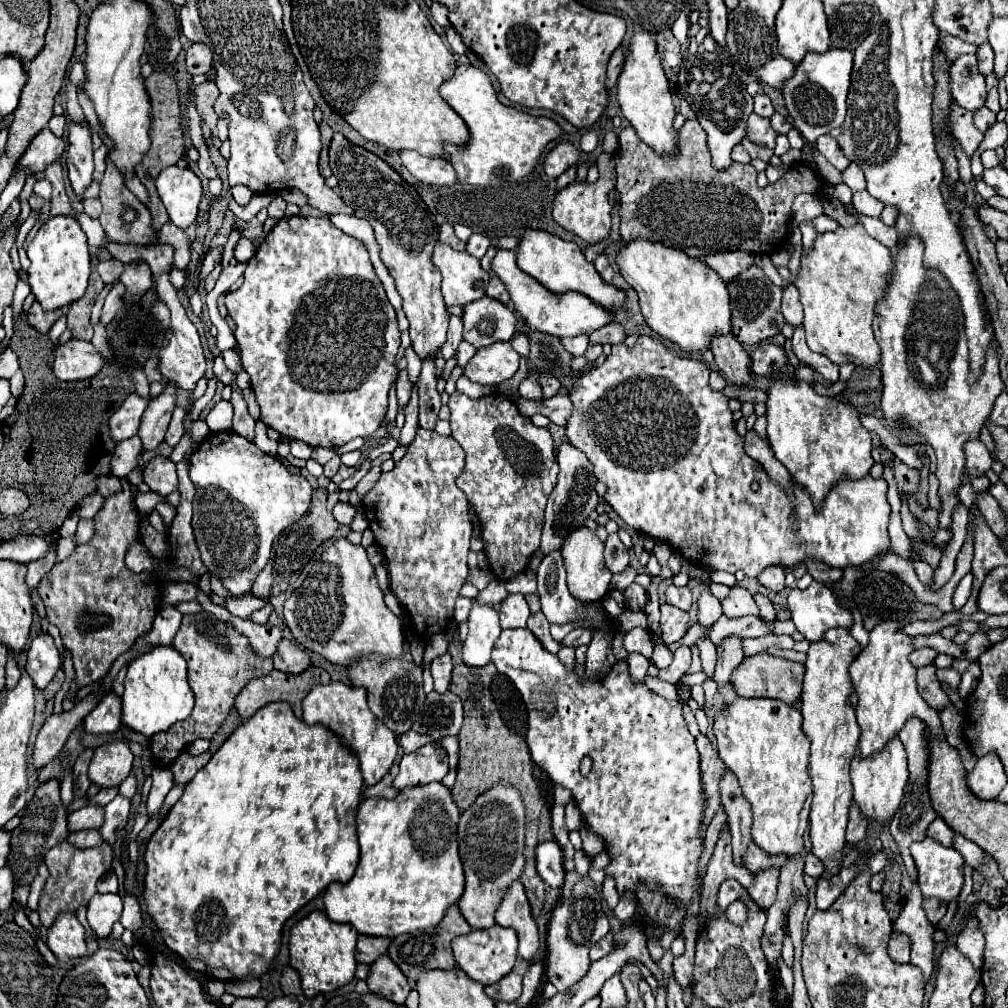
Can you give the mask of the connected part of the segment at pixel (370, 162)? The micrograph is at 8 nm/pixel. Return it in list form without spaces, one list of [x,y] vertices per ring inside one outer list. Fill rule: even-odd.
[[[341,132],[333,134],[329,146],[329,162],[333,176],[339,180],[341,196],[347,206],[355,208],[355,216],[367,220],[381,248],[381,260],[395,280],[397,292],[403,298],[403,310],[409,320],[413,350],[419,358],[437,352],[447,334],[449,314],[441,294],[441,272],[431,262],[433,248],[439,240],[439,226],[433,214],[425,208],[419,192],[407,184],[387,162],[373,152],[353,146]]]

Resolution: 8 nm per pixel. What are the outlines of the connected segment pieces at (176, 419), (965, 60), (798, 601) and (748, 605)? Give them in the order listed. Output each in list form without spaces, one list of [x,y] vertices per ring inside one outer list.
[[[177,406],[175,412],[173,412],[173,418],[171,418],[167,436],[165,436],[165,442],[167,442],[169,446],[175,446],[175,444],[181,440],[183,432],[185,432],[185,428],[183,428],[183,420],[185,420],[185,416],[187,416],[187,412],[185,412],[183,408]]]
[[[961,54],[957,60],[953,60],[949,78],[951,96],[959,106],[977,110],[985,104],[985,78],[979,74],[975,54]]]
[[[811,582],[811,586],[805,590],[793,588],[787,596],[787,602],[791,620],[809,642],[823,640],[825,632],[831,628],[851,630],[853,626],[851,610],[845,608],[821,582]]]
[[[733,586],[729,592],[729,596],[723,600],[723,614],[729,618],[737,618],[737,616],[747,616],[759,614],[759,608],[753,600],[753,596],[741,588],[741,586]]]

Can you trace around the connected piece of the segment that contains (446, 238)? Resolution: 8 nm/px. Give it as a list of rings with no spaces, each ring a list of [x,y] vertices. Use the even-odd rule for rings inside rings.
[[[443,224],[441,226],[441,242],[445,242],[447,246],[451,246],[453,250],[465,250],[465,242],[455,236],[451,224]]]

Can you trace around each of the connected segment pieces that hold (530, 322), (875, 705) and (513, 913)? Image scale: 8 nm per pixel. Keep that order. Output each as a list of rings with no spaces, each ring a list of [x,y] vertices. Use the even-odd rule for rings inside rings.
[[[499,248],[491,262],[491,270],[505,282],[511,302],[515,306],[515,312],[521,314],[521,318],[525,320],[525,324],[531,330],[539,330],[539,332],[545,332],[545,334],[551,334],[557,338],[571,338],[571,336],[579,336],[579,334],[589,336],[591,332],[595,332],[597,328],[601,328],[613,320],[613,316],[609,312],[599,308],[591,300],[585,300],[585,296],[567,294],[567,296],[557,298],[551,292],[547,292],[535,278],[527,276],[517,266],[517,254],[513,250]]]
[[[887,622],[887,624],[875,626],[871,630],[869,646],[861,650],[857,660],[849,666],[853,690],[859,696],[855,712],[857,712],[857,724],[861,728],[861,738],[859,738],[861,758],[881,752],[889,740],[897,738],[899,730],[907,724],[911,716],[924,718],[932,735],[939,740],[945,739],[939,712],[931,708],[917,692],[917,684],[915,684],[917,670],[907,660],[913,648],[909,646],[909,638],[899,634],[897,628],[899,628],[899,622]]]
[[[511,884],[511,892],[503,896],[503,902],[497,908],[495,914],[497,924],[509,926],[517,932],[519,938],[519,954],[527,964],[533,964],[537,952],[539,952],[539,928],[537,922],[531,916],[531,906],[525,896],[523,884]]]

